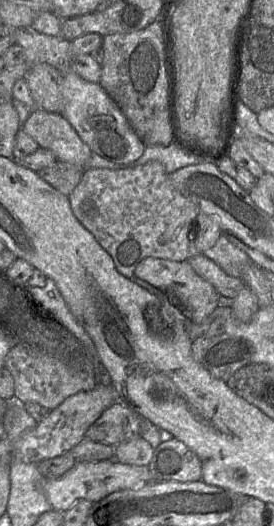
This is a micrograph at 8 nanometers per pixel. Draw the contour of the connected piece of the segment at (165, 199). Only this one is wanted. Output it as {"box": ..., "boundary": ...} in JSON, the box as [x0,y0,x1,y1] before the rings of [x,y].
{"box":[68,161,199,278],"boundary":[[[158,161],[114,170],[86,168],[68,199],[74,216],[110,254],[118,272],[127,278],[134,275],[137,264],[147,257],[185,261],[199,254],[190,238],[199,208],[172,184],[169,174]]]}

